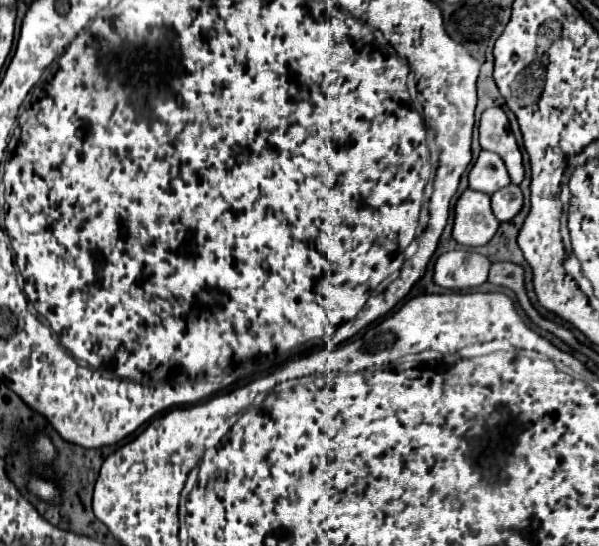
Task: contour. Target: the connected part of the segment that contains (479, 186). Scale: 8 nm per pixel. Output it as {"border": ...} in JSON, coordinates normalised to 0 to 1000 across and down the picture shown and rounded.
{"border":[[[815,275],[801,278],[798,293],[791,297],[791,304],[781,319],[781,330],[785,330],[788,348],[808,352],[808,355],[825,355],[828,348],[851,337],[851,326],[848,326],[838,289]]]}

